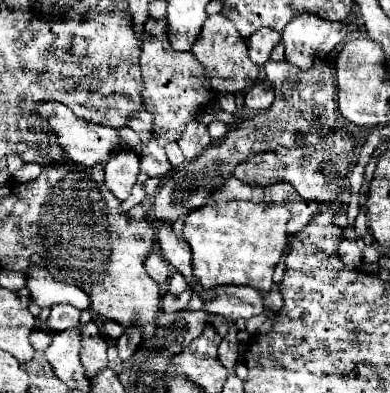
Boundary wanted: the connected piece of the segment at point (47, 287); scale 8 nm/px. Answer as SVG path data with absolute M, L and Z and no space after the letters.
M31 265L25 285L31 291L31 299L39 307L53 307L57 303L69 303L77 309L89 307L89 297L87 293L83 293L83 289L53 279L53 275L45 267Z

